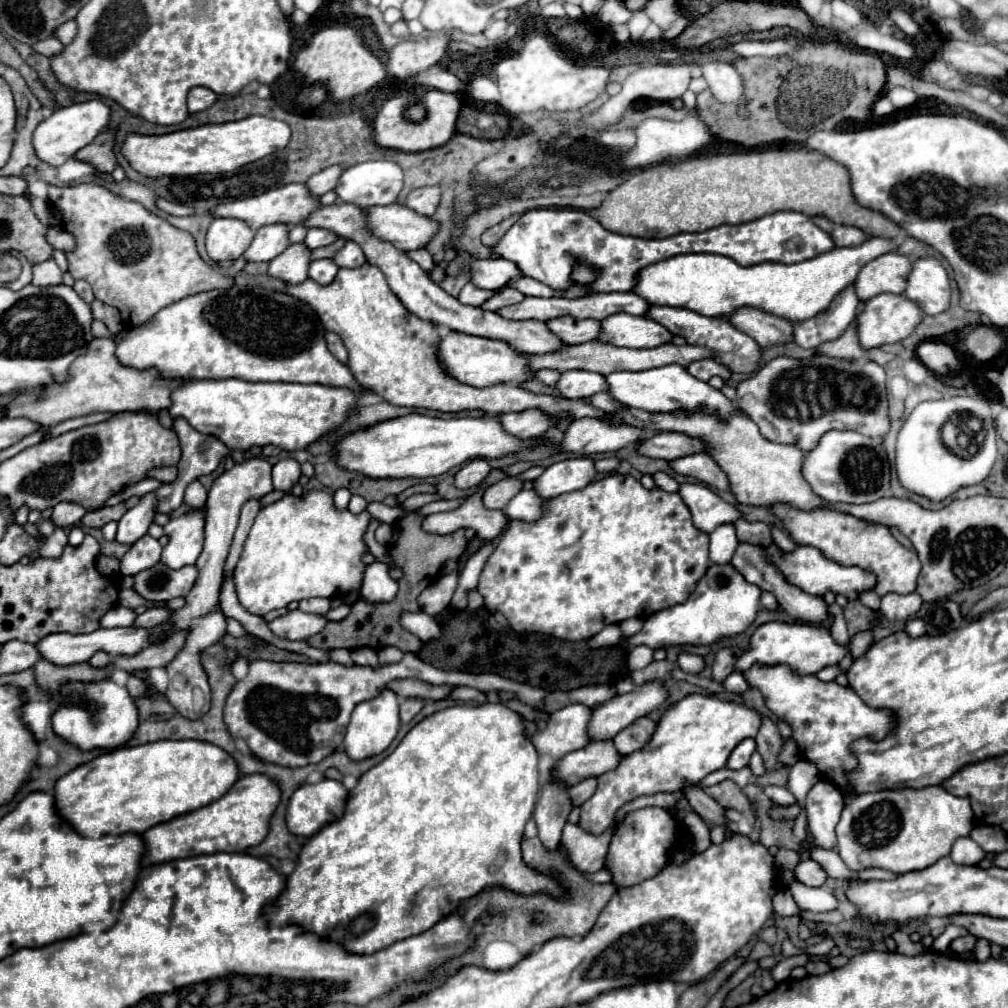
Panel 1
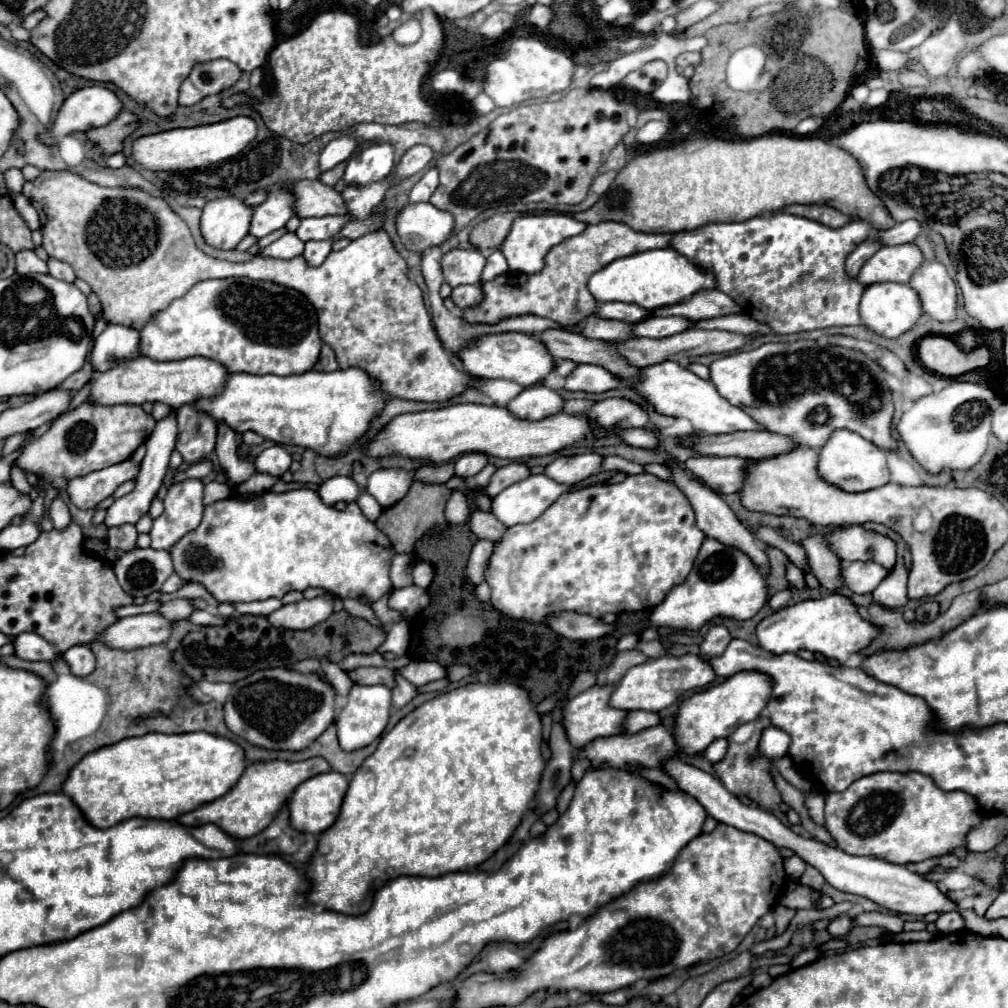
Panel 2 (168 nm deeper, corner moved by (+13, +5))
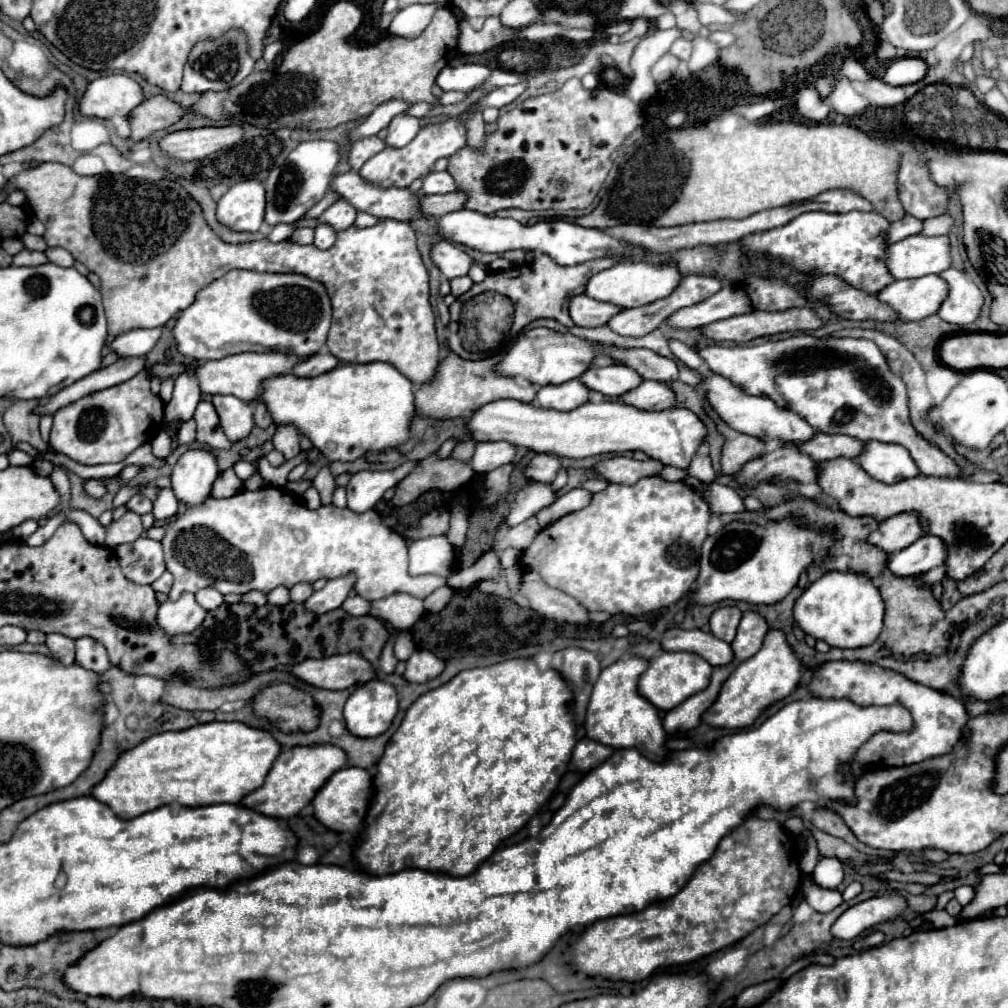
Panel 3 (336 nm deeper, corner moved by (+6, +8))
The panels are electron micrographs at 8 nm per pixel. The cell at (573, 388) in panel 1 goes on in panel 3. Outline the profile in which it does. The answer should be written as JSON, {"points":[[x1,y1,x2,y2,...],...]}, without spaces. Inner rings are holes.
{"points":[[619,364,607,368,589,368,579,376,579,380,589,390,601,392,605,396,621,396,623,392,637,388,643,382,635,370,623,368]]}

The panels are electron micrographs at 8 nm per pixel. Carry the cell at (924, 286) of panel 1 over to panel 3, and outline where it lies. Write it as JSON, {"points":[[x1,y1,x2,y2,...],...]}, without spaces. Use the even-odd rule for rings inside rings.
{"points":[[947,268,939,276,949,284,949,294,939,306,937,314,945,322,959,324,959,326,965,326,977,320,983,306,983,294,969,280,969,276,957,268]]}

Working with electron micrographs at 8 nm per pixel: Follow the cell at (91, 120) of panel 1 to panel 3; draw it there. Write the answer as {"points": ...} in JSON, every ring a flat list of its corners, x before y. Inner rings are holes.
{"points":[[111,74,89,82,79,110,83,116,111,120,113,116,127,116,141,102,143,90,129,74]]}

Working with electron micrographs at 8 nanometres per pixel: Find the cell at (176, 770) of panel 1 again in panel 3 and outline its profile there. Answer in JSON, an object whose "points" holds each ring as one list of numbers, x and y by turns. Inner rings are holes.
{"points":[[207,722,179,732,161,732,149,736,135,748,121,750,105,776,91,786,89,796,97,802,107,804,123,820,137,818,145,812,173,802,189,808,201,808,211,804,237,804,245,794,253,792,263,784,277,752,279,744,269,732,249,728,241,722]]}

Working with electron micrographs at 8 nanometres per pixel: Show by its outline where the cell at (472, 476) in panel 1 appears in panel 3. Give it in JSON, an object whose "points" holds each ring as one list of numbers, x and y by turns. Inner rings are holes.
{"points":[[479,442,475,446,473,458,471,458,471,468,475,474,487,474,503,464,509,464,515,456,515,446,507,442]]}

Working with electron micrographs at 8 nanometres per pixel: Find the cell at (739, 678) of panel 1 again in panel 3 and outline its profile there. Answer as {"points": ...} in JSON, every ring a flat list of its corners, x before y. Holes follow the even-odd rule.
{"points":[[661,652,657,658,649,660,647,670,639,678,637,690,657,710,669,712,671,708,679,706,681,702,685,702,693,694,707,688,707,684,711,680,711,672,713,672,711,664,707,664,707,660,703,660,701,656,697,656,693,652]]}

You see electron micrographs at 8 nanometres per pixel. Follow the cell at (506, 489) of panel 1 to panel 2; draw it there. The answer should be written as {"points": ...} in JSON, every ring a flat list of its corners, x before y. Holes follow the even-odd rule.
{"points":[[510,463,510,465,498,469,492,475,492,479,490,479,490,483,488,483,488,487,484,491,490,497,496,497,500,491,504,491,506,487,510,487,510,485,514,485,514,483,526,479,526,477,530,477,530,467,528,465,524,465,524,463]]}

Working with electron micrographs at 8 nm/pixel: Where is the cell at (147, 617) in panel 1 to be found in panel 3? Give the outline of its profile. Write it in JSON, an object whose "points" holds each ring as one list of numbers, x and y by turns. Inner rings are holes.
{"points":[[203,588,199,592,195,592,195,600,199,602,199,606,203,606,205,610,215,610,223,604,223,594,219,594,215,588]]}

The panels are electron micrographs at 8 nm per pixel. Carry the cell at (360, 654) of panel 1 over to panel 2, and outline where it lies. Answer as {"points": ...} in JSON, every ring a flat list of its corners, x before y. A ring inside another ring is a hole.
{"points":[[354,685,348,695,346,707,336,717,340,747,344,751,356,751,356,749,370,745,386,729,388,717,390,717,388,713,390,713,390,689,388,687,384,687,384,685,372,685,372,687]]}

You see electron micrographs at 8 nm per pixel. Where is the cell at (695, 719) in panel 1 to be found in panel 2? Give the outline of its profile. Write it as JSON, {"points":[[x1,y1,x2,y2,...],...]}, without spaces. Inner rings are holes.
{"points":[[740,671,720,685,714,685,710,689,698,691,692,697,688,697,678,713,676,721,672,725,672,731,676,735,676,741,680,749,688,755,698,755,702,753,716,737,730,737,734,729,748,721,754,721,762,709,768,705,770,695,772,695,772,677,760,671]]}

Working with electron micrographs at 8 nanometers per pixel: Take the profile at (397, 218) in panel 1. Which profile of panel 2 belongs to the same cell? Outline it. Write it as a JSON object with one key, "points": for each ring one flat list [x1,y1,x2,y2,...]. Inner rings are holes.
{"points":[[414,203,396,217,396,227,406,249,422,253,450,239,456,221,452,213,436,209,432,203]]}

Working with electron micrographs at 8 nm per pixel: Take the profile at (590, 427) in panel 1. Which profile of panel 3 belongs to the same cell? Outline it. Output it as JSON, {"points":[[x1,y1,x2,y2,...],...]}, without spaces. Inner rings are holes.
{"points":[[641,382,637,388,621,394,619,400,639,410,661,412,673,408,675,394,663,382]]}

